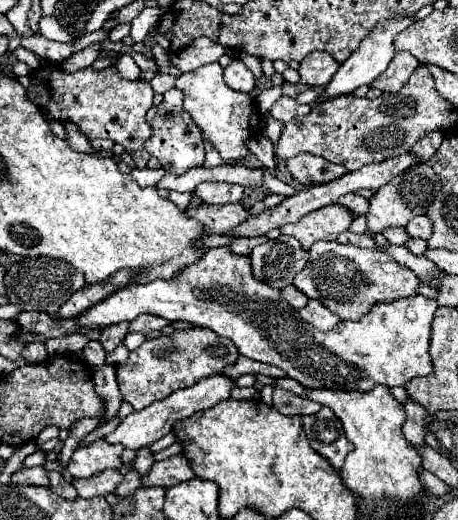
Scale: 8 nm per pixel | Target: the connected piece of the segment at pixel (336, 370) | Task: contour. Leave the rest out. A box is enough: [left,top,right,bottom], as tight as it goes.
[16,247,438,393]

